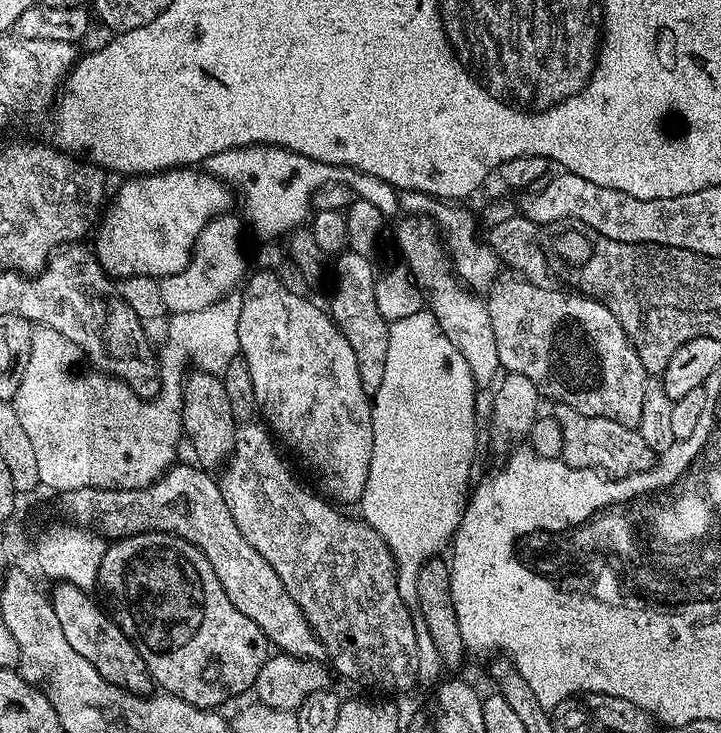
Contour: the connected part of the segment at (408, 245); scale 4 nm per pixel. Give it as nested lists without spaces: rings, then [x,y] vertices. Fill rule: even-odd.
[[[412,216],[396,228],[396,244],[400,247],[403,263],[407,264],[418,286],[424,291],[426,308],[434,314],[442,334],[458,346],[458,354],[466,358],[470,374],[477,385],[497,383],[502,369],[498,358],[498,342],[494,342],[494,326],[490,326],[490,314],[483,303],[471,300],[464,288],[452,277],[452,264],[436,237],[436,228],[424,216]]]

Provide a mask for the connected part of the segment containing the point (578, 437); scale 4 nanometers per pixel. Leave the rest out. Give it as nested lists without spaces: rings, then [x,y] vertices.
[[[553,403],[551,407],[551,415],[555,416],[562,426],[564,438],[562,459],[573,470],[589,470],[593,465],[607,465],[612,472],[633,472],[637,468],[647,468],[649,461],[652,460],[650,446],[646,446],[646,441],[642,439],[639,430],[627,428],[618,422],[610,422],[610,418],[578,414],[578,410],[565,404]]]

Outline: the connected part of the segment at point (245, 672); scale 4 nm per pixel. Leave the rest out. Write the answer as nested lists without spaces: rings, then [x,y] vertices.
[[[139,532],[121,540],[111,541],[105,547],[100,578],[99,591],[104,591],[108,599],[107,611],[116,625],[130,638],[130,642],[142,654],[142,662],[150,670],[153,681],[160,684],[169,696],[177,696],[199,708],[219,709],[219,704],[240,696],[244,691],[255,689],[256,679],[270,655],[268,639],[264,631],[222,590],[214,566],[190,542],[165,532]]]

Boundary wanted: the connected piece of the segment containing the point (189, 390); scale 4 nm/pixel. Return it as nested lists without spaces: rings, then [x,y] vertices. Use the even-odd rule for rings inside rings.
[[[192,370],[184,378],[184,395],[180,402],[180,423],[183,435],[192,443],[192,452],[201,465],[208,466],[211,460],[224,462],[229,459],[232,443],[236,441],[238,422],[226,399],[226,386],[215,372]]]

